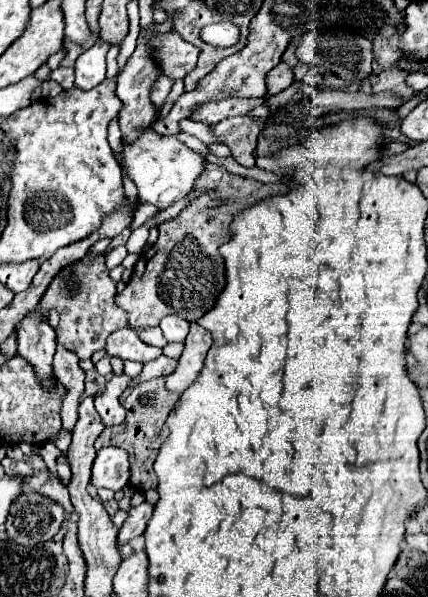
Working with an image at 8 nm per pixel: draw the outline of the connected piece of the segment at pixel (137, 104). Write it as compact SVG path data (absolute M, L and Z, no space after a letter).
M141 31L139 39L137 39L137 49L135 49L135 53L129 57L127 65L123 67L123 71L121 71L121 73L117 75L117 79L115 79L115 81L117 81L117 97L119 97L121 103L123 103L123 107L121 107L119 113L117 113L123 143L135 143L135 139L139 139L141 131L147 129L147 127L153 123L153 119L157 117L157 115L155 115L157 109L155 109L155 105L151 103L149 93L151 93L153 81L161 75L161 71L159 71L155 59L151 57L147 43L149 43L149 35Z

